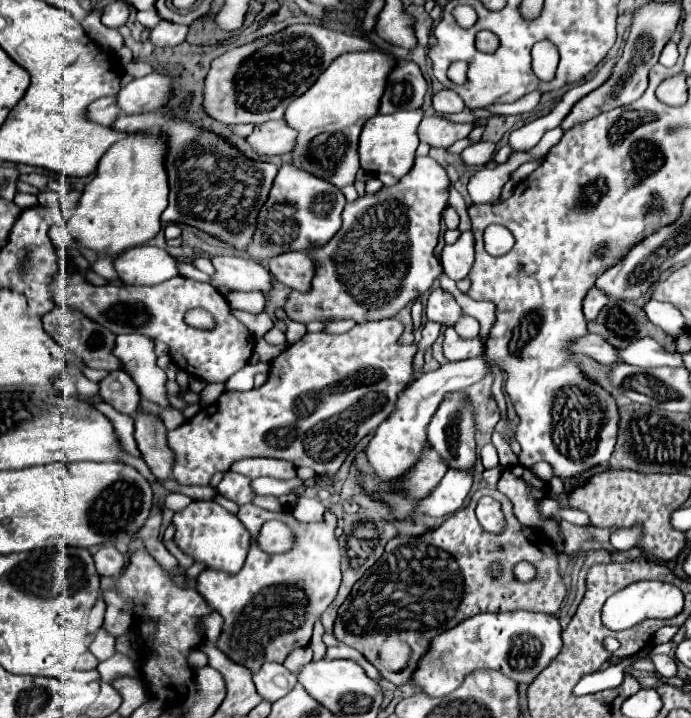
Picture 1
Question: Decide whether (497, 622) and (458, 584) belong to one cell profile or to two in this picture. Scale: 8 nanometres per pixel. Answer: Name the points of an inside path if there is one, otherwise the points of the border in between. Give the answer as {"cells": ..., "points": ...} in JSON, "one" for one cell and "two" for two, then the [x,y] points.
{"cells":"two","points":[[435,638],[440,633],[453,629],[462,621],[484,613],[524,610],[531,613],[548,613],[551,615]]}

